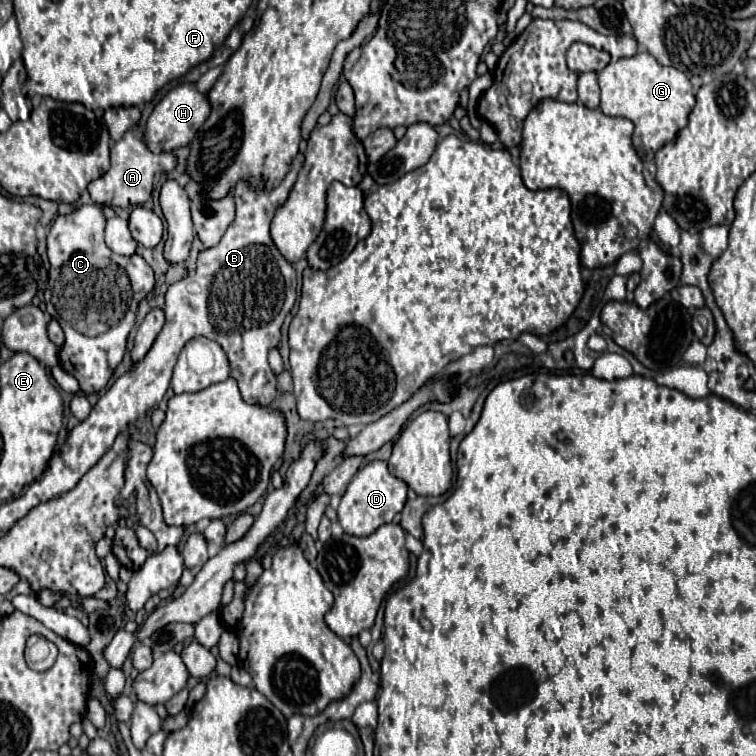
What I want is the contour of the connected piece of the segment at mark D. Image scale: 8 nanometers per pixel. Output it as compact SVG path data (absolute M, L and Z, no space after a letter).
M375 460L363 466L355 478L349 482L345 494L341 496L341 504L337 508L339 524L347 534L353 536L369 536L373 534L381 524L387 524L399 514L407 500L407 484L403 480L397 480L389 474L387 462Z

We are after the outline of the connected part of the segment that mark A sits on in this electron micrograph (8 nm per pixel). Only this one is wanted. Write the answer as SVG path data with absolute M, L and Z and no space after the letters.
M129 128L125 136L111 148L111 168L97 180L89 182L89 194L95 204L107 204L107 206L139 206L151 198L153 190L153 176L161 170L161 158L147 150L143 142L143 132L139 128Z

